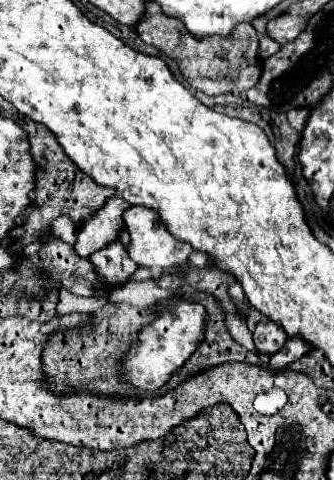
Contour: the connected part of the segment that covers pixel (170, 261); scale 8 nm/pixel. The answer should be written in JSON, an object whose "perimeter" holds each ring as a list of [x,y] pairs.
{"perimeter":[[[133,205],[125,211],[123,219],[127,221],[127,233],[131,237],[131,245],[129,245],[129,257],[137,263],[137,265],[143,265],[143,267],[149,267],[149,269],[159,269],[159,271],[165,271],[165,269],[171,269],[171,267],[177,267],[181,263],[185,263],[189,259],[189,255],[193,253],[193,247],[185,241],[179,241],[175,239],[165,223],[161,221],[159,213],[149,209],[149,207],[143,207],[143,205]]]}

